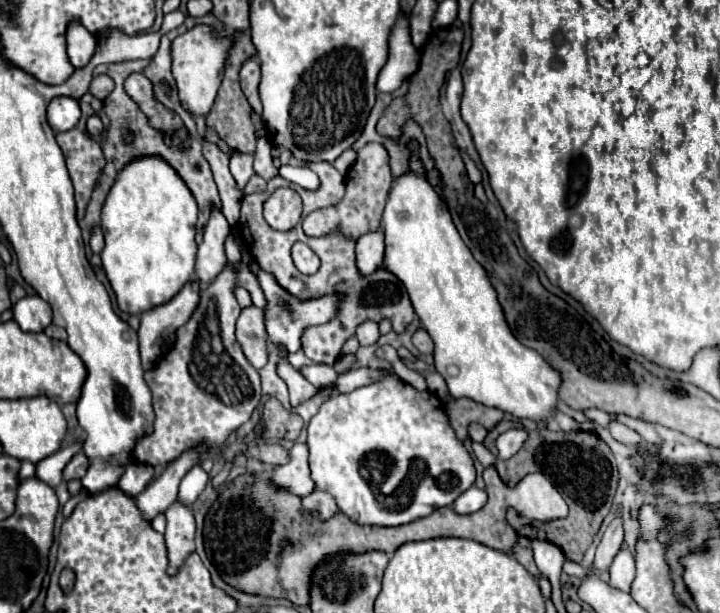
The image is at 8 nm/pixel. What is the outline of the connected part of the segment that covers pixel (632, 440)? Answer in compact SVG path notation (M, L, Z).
M611 421L611 423L607 425L607 429L609 429L609 433L613 435L613 439L617 439L617 441L623 443L623 445L637 445L637 443L641 441L641 437L639 437L635 431L631 431L629 427L625 427L625 425L617 423L617 421Z

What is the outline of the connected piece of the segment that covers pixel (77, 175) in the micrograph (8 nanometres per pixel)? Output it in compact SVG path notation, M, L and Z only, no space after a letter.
M77 127L65 133L57 133L57 143L67 161L67 169L75 187L77 217L81 219L91 199L95 181L105 165L105 157L101 145L87 133L81 133Z

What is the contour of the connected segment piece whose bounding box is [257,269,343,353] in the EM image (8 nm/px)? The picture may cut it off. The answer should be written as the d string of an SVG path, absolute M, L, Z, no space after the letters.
M259 269L257 281L265 293L265 307L263 307L263 319L265 319L265 331L267 331L267 343L273 347L285 347L289 353L299 351L301 347L301 337L303 331L307 327L315 327L315 325L323 325L329 323L337 313L339 313L339 303L343 301L341 293L335 295L323 295L319 299L295 299L295 295L291 295L289 291L283 291L283 287L279 287L277 279Z

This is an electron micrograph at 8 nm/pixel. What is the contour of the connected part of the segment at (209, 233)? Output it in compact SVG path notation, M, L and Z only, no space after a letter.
M211 207L211 215L203 229L203 243L199 245L197 263L195 263L195 273L201 281L211 283L217 277L217 273L223 269L223 265L227 263L223 243L229 231L231 227L225 215L221 213L221 209Z

